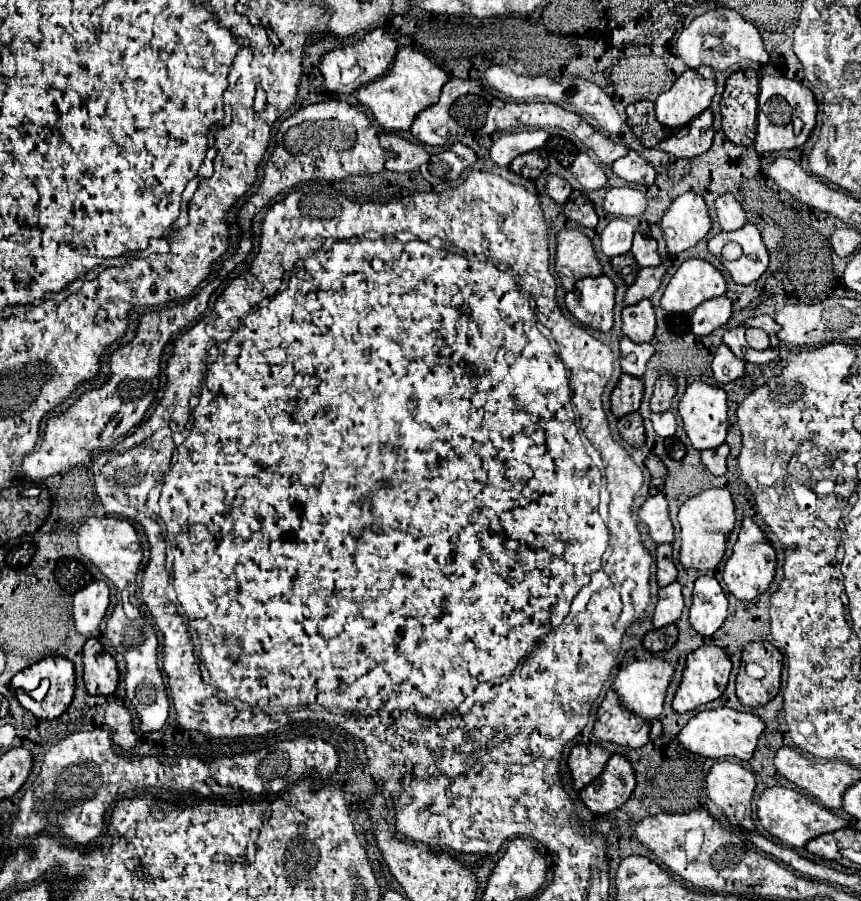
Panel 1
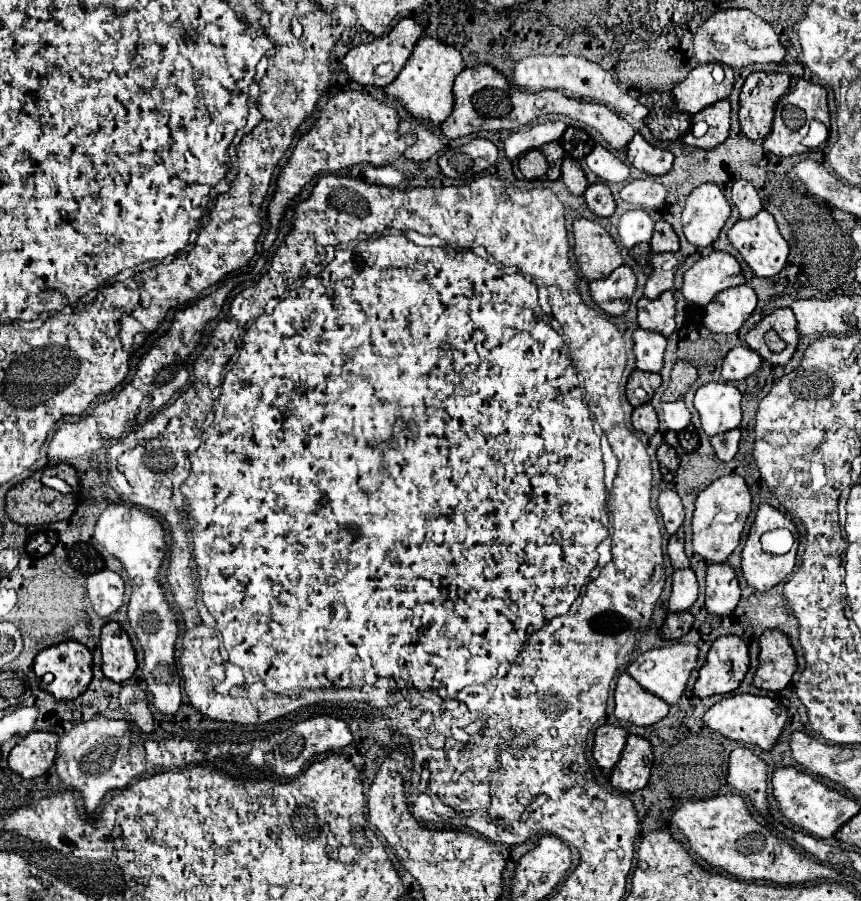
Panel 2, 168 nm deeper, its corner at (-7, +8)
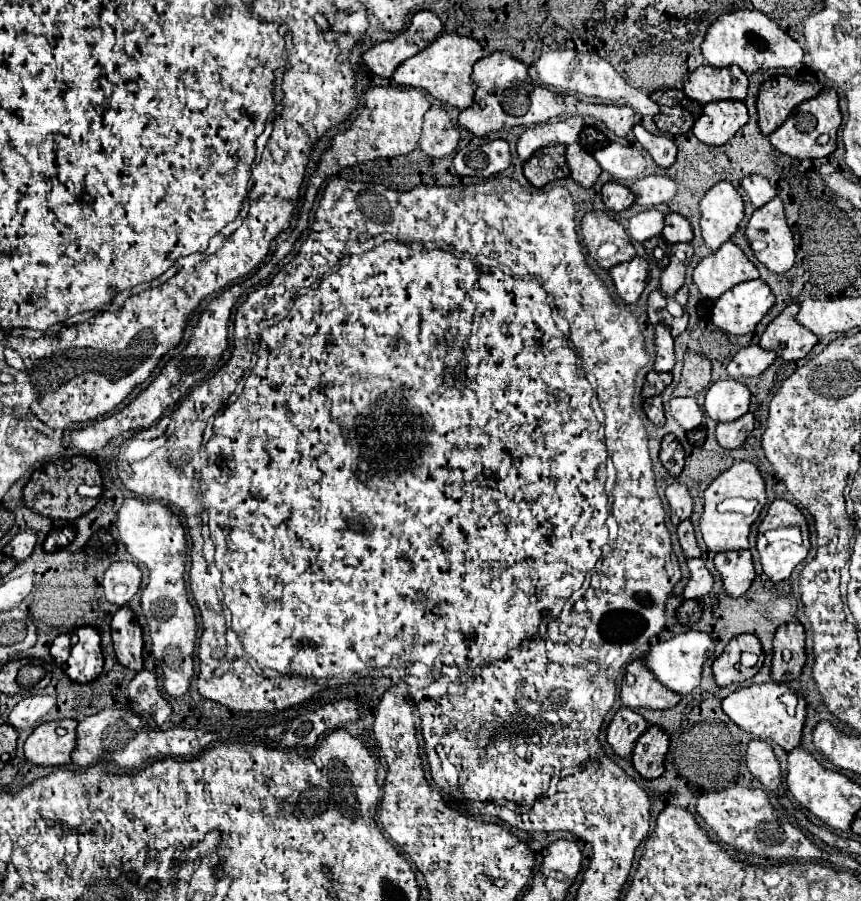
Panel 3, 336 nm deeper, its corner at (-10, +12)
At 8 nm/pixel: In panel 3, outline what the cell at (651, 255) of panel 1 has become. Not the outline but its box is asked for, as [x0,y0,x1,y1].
[661,214,693,244]

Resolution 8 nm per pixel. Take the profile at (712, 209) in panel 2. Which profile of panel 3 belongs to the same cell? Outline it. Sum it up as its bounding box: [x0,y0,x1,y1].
[701,182,743,250]

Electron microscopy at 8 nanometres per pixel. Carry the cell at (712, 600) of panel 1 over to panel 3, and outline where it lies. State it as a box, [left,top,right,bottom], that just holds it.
[715,550,755,598]

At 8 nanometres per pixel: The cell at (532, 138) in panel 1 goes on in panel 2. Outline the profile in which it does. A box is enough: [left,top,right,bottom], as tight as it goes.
[504,122,566,160]

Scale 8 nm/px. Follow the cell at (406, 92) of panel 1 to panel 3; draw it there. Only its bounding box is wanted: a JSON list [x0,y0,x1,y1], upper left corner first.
[393,34,483,110]

